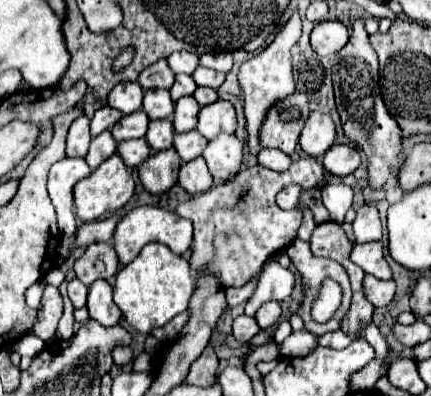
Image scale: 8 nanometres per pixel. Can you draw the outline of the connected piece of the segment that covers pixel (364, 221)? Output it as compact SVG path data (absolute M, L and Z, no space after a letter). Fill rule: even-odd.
M364 204L356 210L356 218L352 222L352 230L356 236L356 242L370 242L382 238L382 224L378 210L374 206Z

